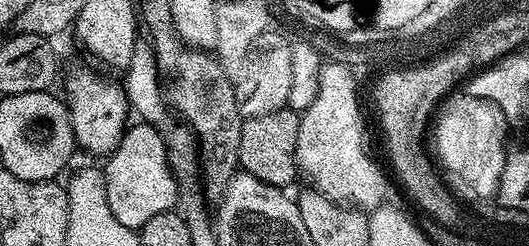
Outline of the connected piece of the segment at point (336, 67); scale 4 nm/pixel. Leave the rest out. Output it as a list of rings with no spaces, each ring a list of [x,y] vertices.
[[[323,63],[320,70],[320,86],[312,106],[301,113],[300,134],[296,138],[296,162],[299,173],[311,180],[313,191],[322,192],[330,200],[359,210],[373,210],[387,203],[386,176],[382,168],[366,153],[366,124],[358,109],[358,84],[354,81],[355,69],[349,64]]]

